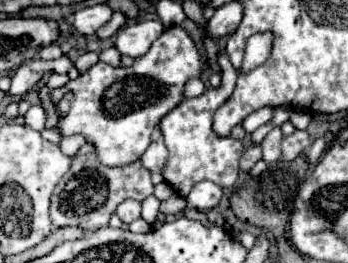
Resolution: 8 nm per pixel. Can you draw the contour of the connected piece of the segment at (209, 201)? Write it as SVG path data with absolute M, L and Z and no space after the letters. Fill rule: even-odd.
M205 180L205 182L199 182L191 188L185 202L189 208L195 208L199 212L207 212L219 204L221 196L223 196L223 190L217 184Z

